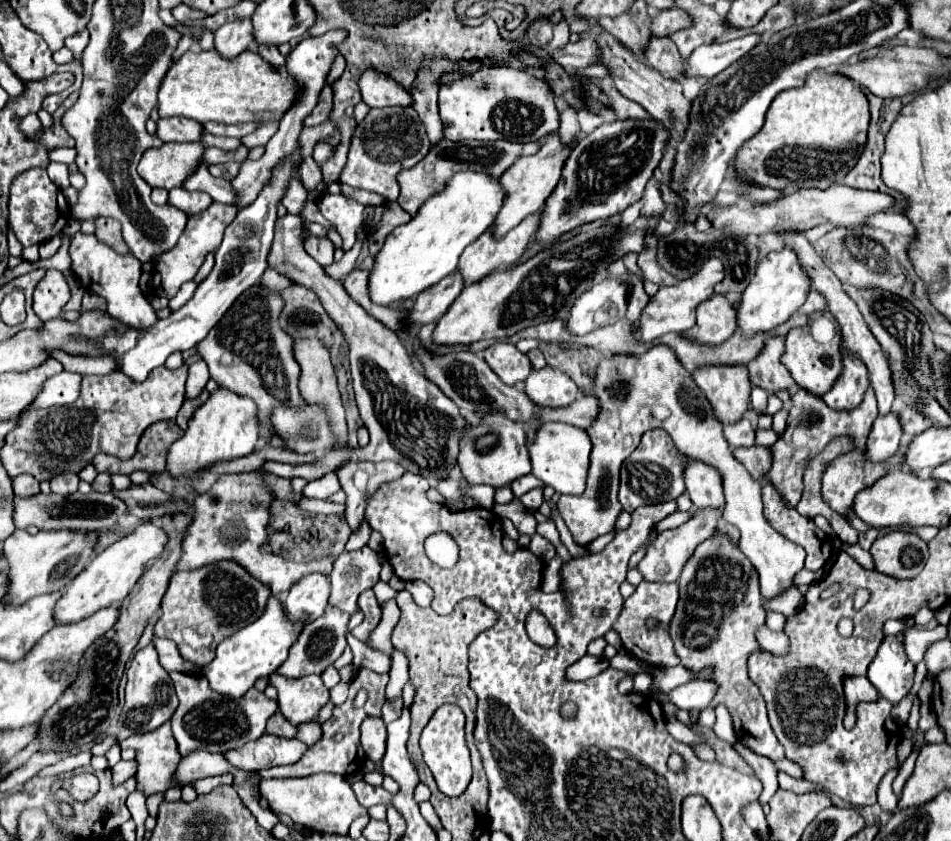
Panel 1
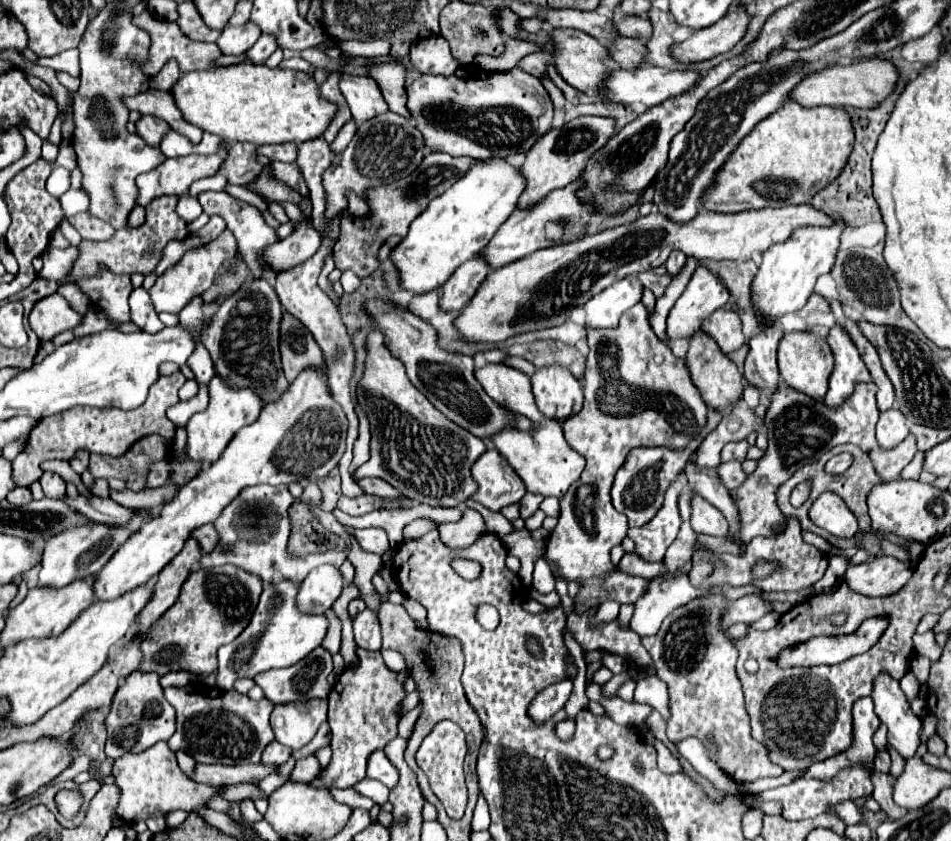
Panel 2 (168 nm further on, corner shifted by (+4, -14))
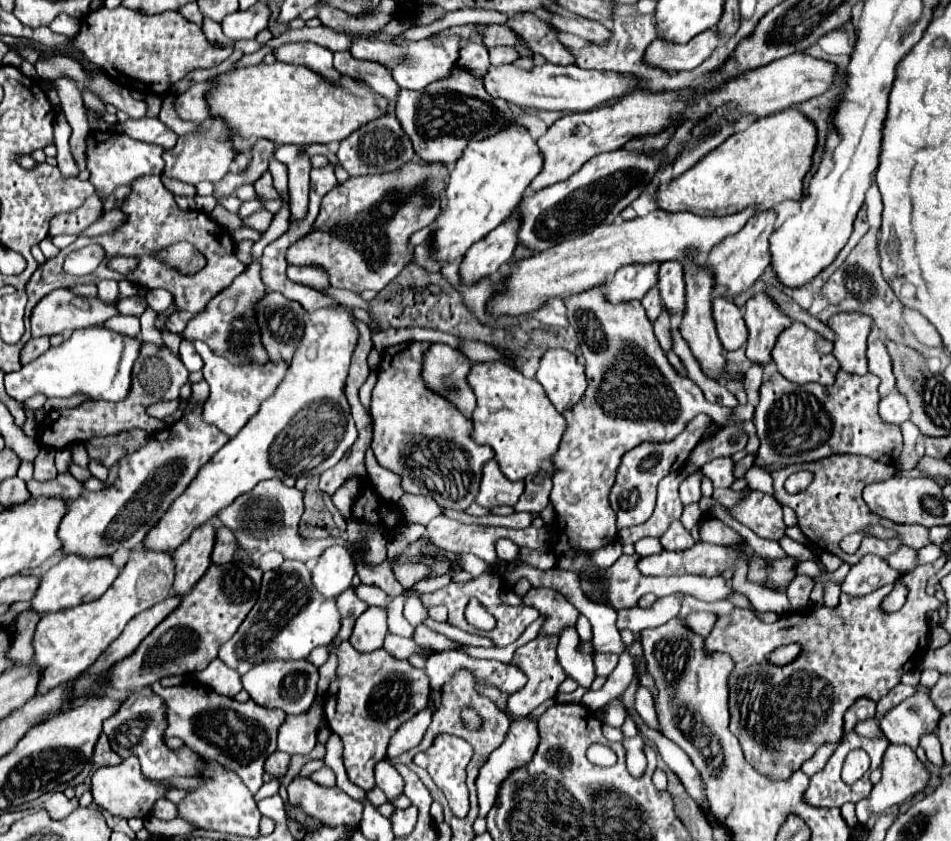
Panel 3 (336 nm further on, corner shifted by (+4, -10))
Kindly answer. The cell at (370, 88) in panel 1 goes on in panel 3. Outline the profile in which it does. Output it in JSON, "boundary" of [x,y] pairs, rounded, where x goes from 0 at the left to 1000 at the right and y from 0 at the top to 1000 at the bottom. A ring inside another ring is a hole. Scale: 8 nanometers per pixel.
{"boundary":[[[300,51],[291,58],[287,58],[287,65],[291,73],[308,75],[308,77],[321,77],[344,94],[354,94],[354,84],[350,84],[350,63],[338,54],[331,51]]]}

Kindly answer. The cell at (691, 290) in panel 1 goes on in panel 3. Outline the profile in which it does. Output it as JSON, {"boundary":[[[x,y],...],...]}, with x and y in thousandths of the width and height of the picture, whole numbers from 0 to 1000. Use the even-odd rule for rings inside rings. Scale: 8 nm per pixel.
{"boundary":[[[800,251],[792,256],[777,277],[762,282],[758,289],[750,294],[750,298],[746,298],[741,313],[746,313],[746,317],[750,317],[752,322],[752,339],[764,339],[769,353],[788,344],[811,315],[809,282],[815,275],[815,260],[817,260],[815,251]]]}

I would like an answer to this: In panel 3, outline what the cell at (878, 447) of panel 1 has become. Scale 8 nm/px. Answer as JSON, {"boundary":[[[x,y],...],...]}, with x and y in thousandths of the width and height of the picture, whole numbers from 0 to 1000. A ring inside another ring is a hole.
{"boundary":[[[939,465],[937,470],[928,472],[924,479],[924,493],[926,493],[926,498],[933,498],[933,503],[947,505],[950,501],[956,498],[954,472],[945,465]]]}

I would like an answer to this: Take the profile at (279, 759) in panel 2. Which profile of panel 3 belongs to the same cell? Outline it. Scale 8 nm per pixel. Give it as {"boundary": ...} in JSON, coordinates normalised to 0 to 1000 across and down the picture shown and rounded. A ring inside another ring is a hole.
{"boundary":[[[289,893],[287,898],[283,898],[283,902],[279,905],[279,919],[283,919],[289,926],[295,926],[302,914],[304,914],[304,898],[300,898],[298,893]]]}

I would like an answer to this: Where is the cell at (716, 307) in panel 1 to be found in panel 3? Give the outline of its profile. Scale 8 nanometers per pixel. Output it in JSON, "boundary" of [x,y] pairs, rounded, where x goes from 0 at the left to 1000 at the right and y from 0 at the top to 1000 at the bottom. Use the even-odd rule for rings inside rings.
{"boundary":[[[752,356],[750,377],[756,405],[762,417],[773,417],[781,408],[785,408],[785,389],[781,382],[781,372],[769,356]]]}

